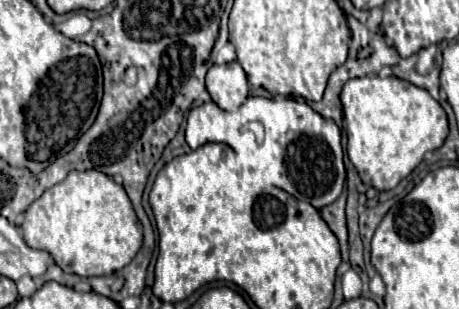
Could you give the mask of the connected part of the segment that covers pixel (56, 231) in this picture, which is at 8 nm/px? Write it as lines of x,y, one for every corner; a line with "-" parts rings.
96,169
70,171
62,183
44,191
42,197
36,199
26,209
26,219
22,223
22,235
24,235
24,241
32,249
48,251
62,271
76,273
80,277
112,275
114,271
126,267
134,259
138,249
142,247
142,225
132,209
132,203
124,187
114,183
112,177

